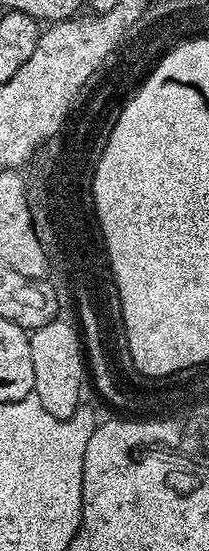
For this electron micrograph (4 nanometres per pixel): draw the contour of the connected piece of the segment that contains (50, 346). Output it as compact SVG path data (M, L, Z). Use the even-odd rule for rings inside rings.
M59 318L53 320L47 326L35 328L31 331L29 346L31 347L32 364L33 364L33 380L34 395L40 402L44 410L48 411L54 418L67 420L80 407L80 392L82 390L82 382L86 380L86 358L84 355L84 344L79 329L73 324L64 322L65 319Z

